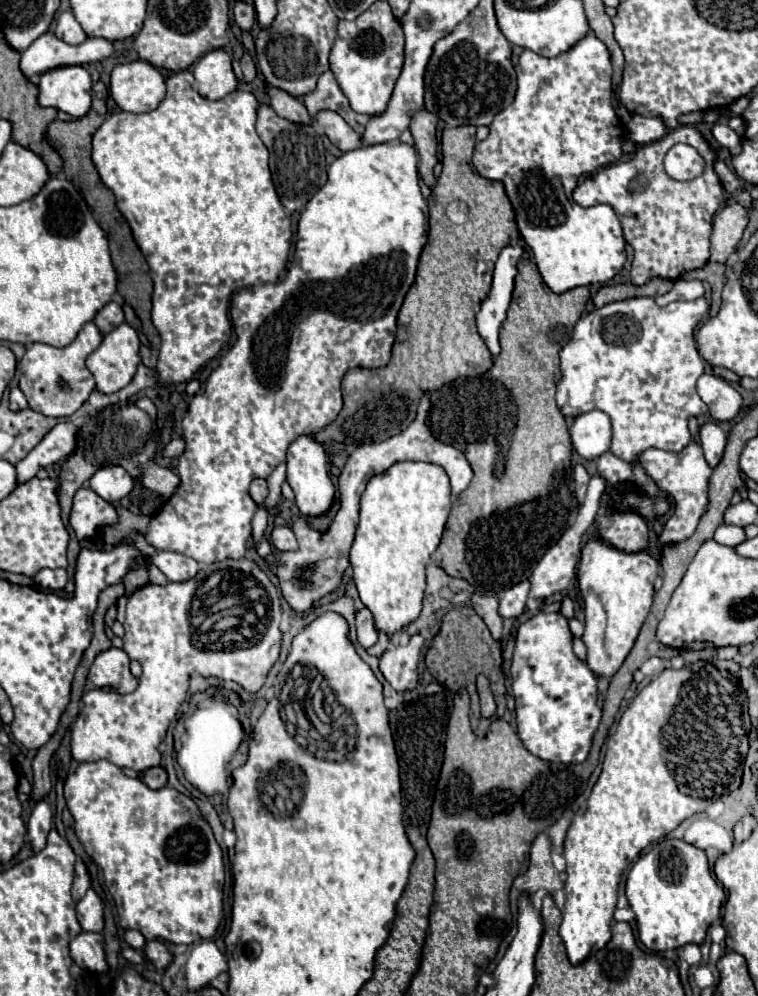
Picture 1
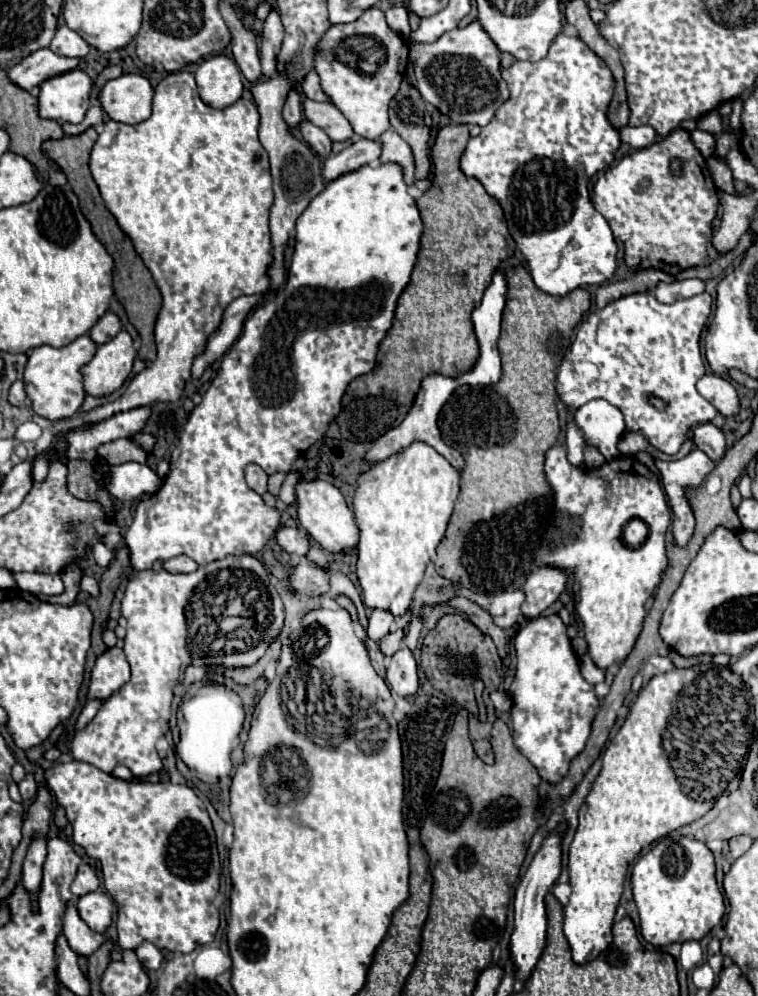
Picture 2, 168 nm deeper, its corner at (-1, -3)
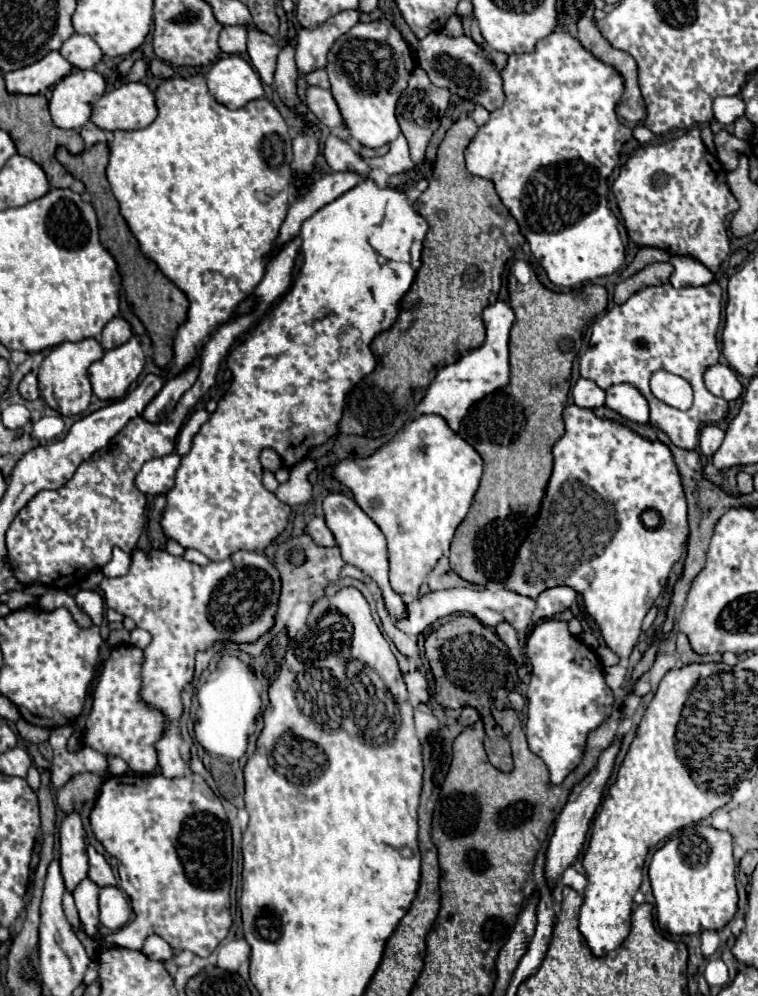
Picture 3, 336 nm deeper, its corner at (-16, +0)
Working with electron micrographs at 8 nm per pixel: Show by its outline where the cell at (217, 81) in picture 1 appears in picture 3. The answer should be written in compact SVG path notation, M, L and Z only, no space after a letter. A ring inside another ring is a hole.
M226 55L218 59L206 79L216 101L228 109L240 109L248 101L264 95L258 73L240 55Z

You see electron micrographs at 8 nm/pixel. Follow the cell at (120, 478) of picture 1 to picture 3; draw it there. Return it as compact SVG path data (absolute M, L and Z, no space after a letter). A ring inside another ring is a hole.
M170 453L162 459L150 459L142 465L134 483L142 493L150 493L150 495L168 493L174 487L174 475L178 465L180 465L180 457L176 453Z

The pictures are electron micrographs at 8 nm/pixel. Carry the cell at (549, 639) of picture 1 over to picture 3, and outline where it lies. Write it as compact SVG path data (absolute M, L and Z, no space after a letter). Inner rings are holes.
M546 619L536 625L528 637L526 655L532 663L532 679L526 691L528 745L546 763L550 781L560 785L580 765L588 733L606 721L614 695L604 681L598 655L570 633L566 621Z

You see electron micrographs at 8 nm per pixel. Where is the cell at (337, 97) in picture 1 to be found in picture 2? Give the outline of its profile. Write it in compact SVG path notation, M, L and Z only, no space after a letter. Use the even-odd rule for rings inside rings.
M315 72L305 74L305 78L303 78L303 82L301 82L301 90L303 90L303 94L305 94L307 98L311 98L311 100L317 100L317 102L329 100L329 98L325 96L325 92L321 90L321 86L319 86L319 76L317 76Z

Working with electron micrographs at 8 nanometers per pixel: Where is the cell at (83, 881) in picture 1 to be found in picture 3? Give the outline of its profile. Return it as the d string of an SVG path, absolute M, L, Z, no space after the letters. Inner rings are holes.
M88 847L88 857L90 857L88 879L92 879L98 887L116 885L116 879L114 879L114 873L112 873L110 865L106 863L106 859L94 847Z

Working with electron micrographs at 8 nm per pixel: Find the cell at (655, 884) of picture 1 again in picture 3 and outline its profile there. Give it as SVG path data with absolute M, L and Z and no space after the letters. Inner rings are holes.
M688 825L680 833L676 833L670 841L666 841L650 861L650 881L652 893L656 899L656 917L658 927L670 935L692 935L704 931L720 931L728 925L738 909L738 893L734 881L734 857L732 857L732 837L726 831L718 831L714 827L704 825Z

